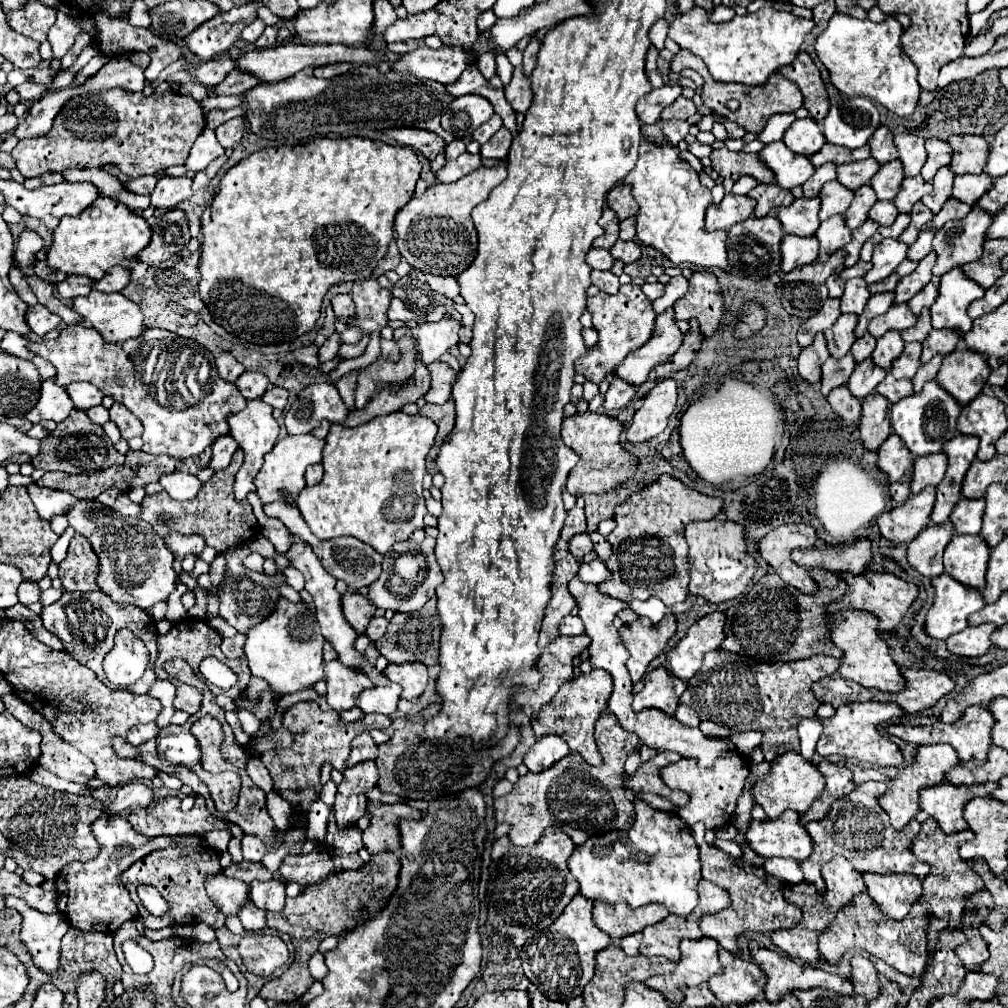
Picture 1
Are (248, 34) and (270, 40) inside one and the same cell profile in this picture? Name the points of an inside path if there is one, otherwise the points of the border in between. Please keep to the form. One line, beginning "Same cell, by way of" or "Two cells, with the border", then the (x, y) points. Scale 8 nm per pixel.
Two cells, with the border (254, 43), (261, 36), (261, 33), (264, 31), (264, 28), (266, 28), (267, 25)

